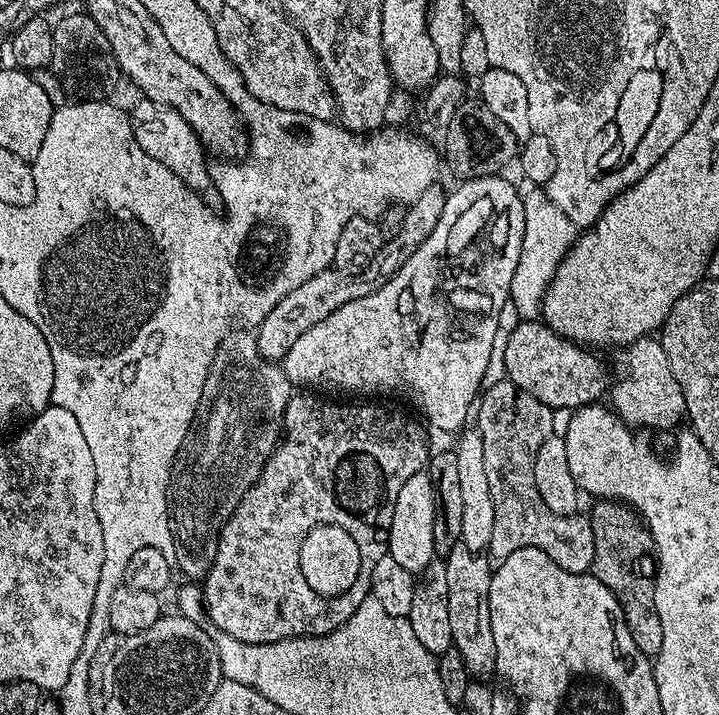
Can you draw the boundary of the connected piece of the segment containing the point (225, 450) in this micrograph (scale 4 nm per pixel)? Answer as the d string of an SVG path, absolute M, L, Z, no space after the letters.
M236 330L227 335L212 354L200 395L204 409L199 411L200 419L196 421L194 434L188 436L186 446L179 455L178 467L175 468L175 477L168 493L168 521L172 527L170 552L179 575L181 572L188 576L184 578L192 582L203 581L214 562L220 527L232 515L250 485L258 479L264 463L272 457L282 435L288 399L294 395L294 385L289 382L283 367L264 358L251 331L240 331L244 332Z

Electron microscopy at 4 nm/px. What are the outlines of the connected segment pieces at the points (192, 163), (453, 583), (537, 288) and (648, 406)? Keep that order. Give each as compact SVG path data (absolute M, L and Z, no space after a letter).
M137 99L137 104L133 106L130 119L132 121L132 138L134 143L140 147L140 150L147 154L150 160L162 162L186 186L191 192L197 194L211 193L213 191L212 174L209 161L204 161L206 149L200 143L200 139L194 134L194 130L174 110L165 104L155 104L153 100Z
M459 542L443 557L443 561L446 566L446 598L450 606L452 647L458 650L458 654L462 654L462 662L466 662L466 670L473 681L491 681L496 675L494 630L490 627L490 582L493 565L487 555L472 552Z
M532 186L523 193L524 233L522 234L522 252L510 282L508 298L510 308L517 312L520 320L540 320L544 304L544 291L562 258L572 247L572 241L578 235L578 229L572 220L548 196L547 191Z
M644 336L617 352L620 353L616 356L616 372L620 381L611 385L610 401L615 415L625 424L637 429L664 428L668 412L684 412L684 395L670 370L670 362L666 362L666 350L662 350L659 339Z

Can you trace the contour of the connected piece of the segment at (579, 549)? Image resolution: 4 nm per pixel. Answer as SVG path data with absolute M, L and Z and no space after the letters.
M507 378L483 389L474 412L474 427L482 438L486 454L486 478L490 481L490 498L494 498L494 530L486 552L493 561L505 560L514 550L542 550L562 570L587 573L594 562L594 530L587 515L554 514L534 486L534 454L547 436L553 435L553 409L538 398L518 390Z

